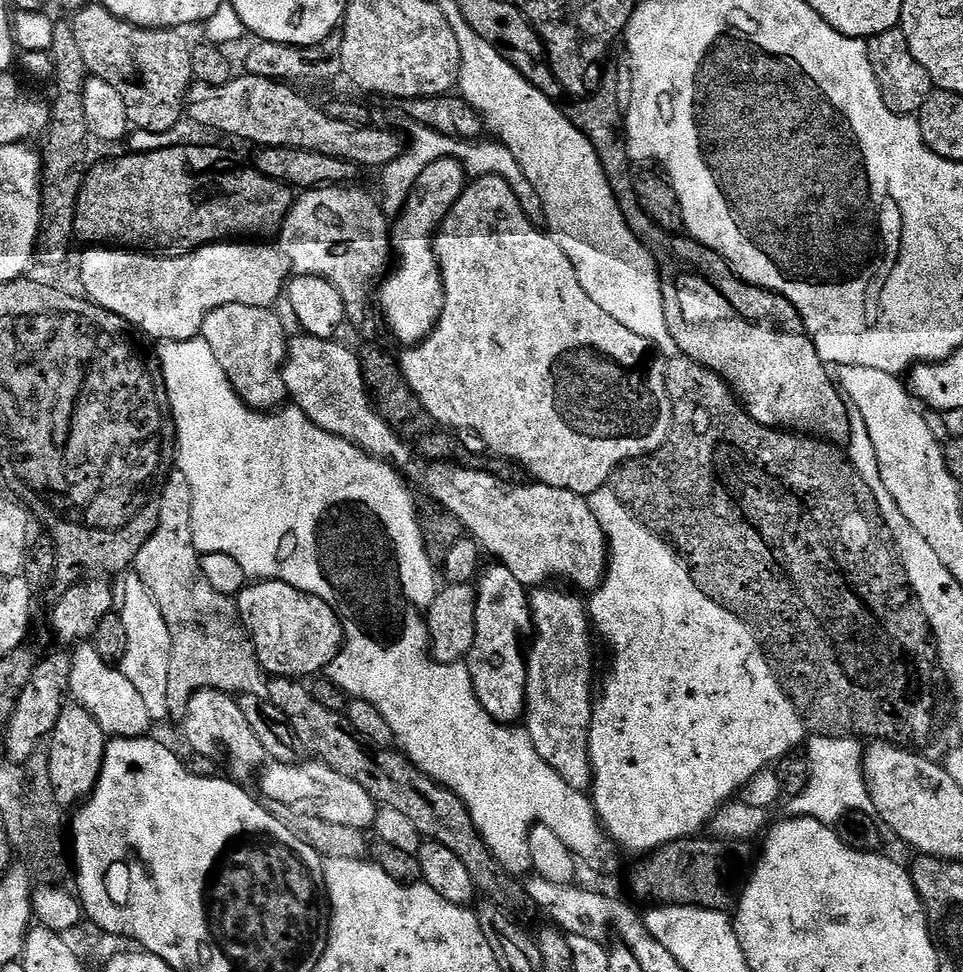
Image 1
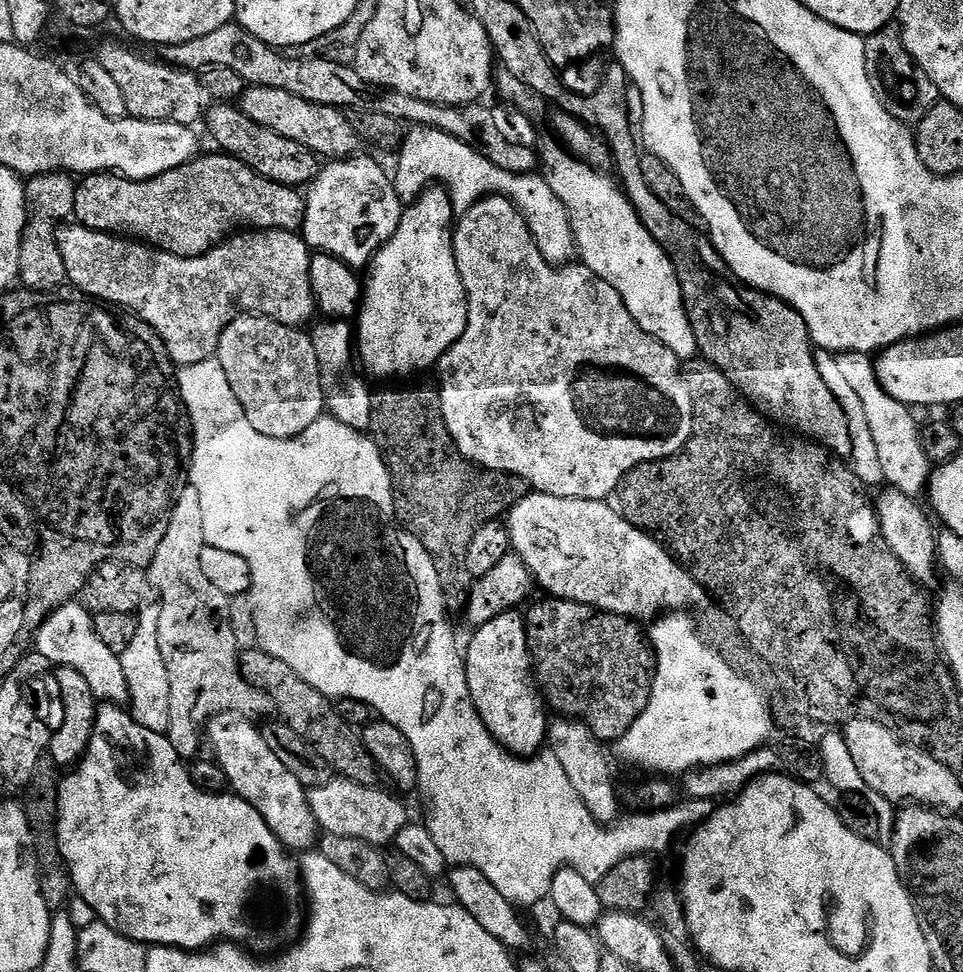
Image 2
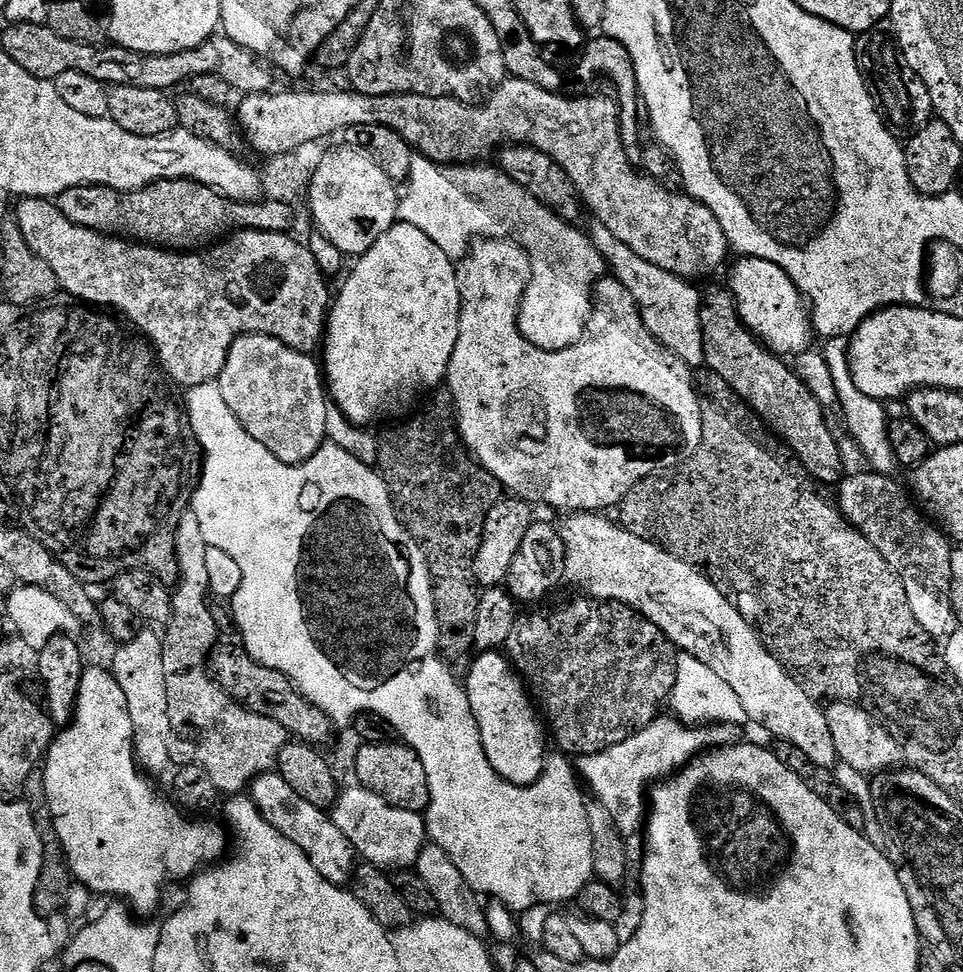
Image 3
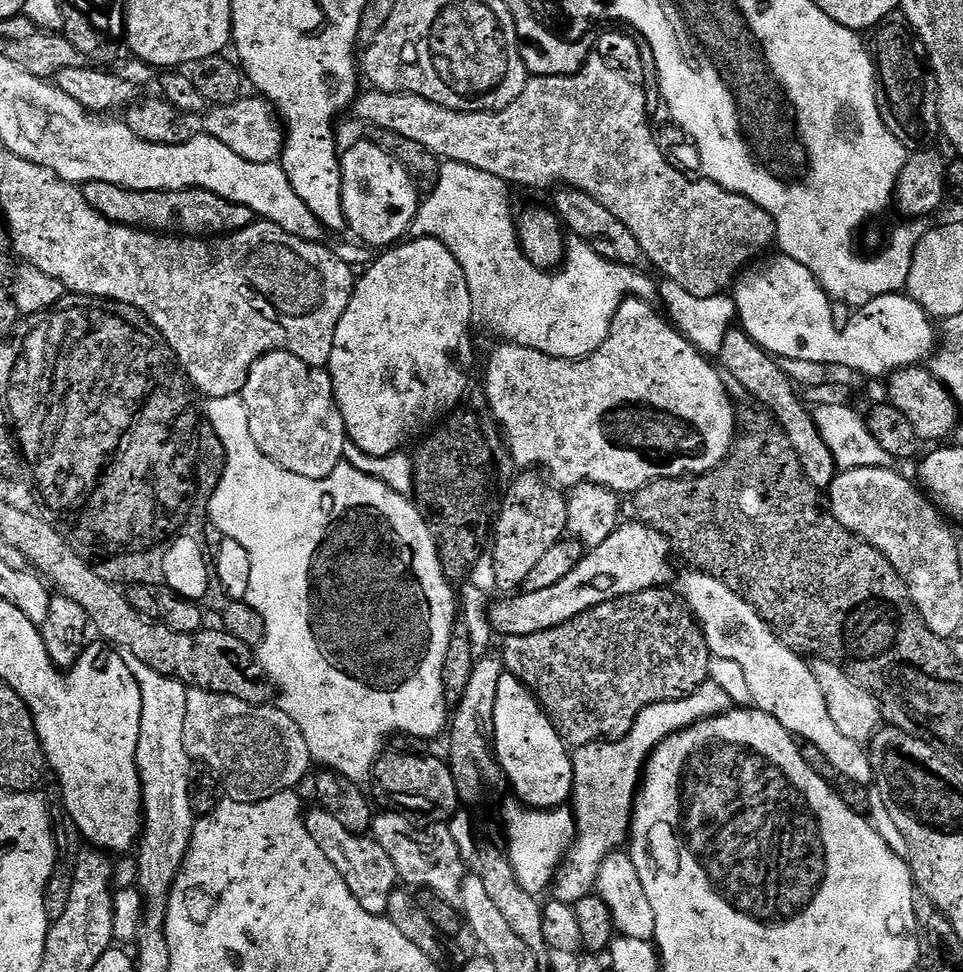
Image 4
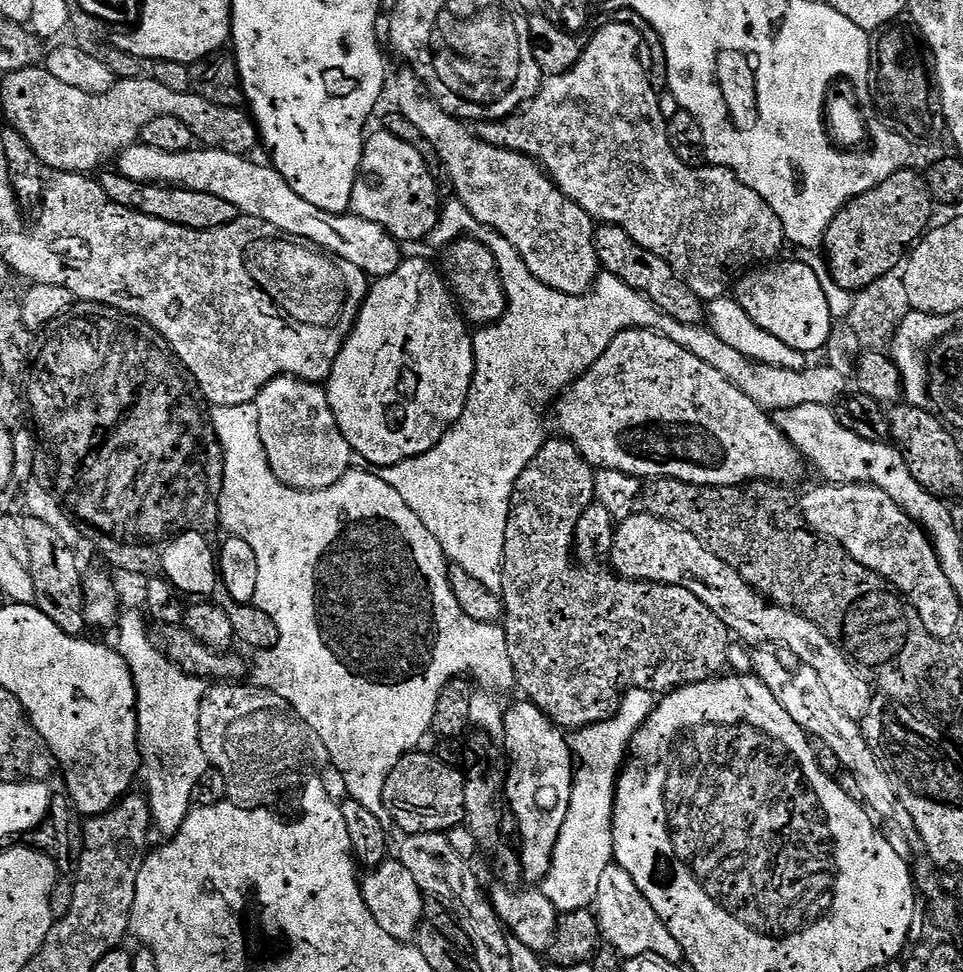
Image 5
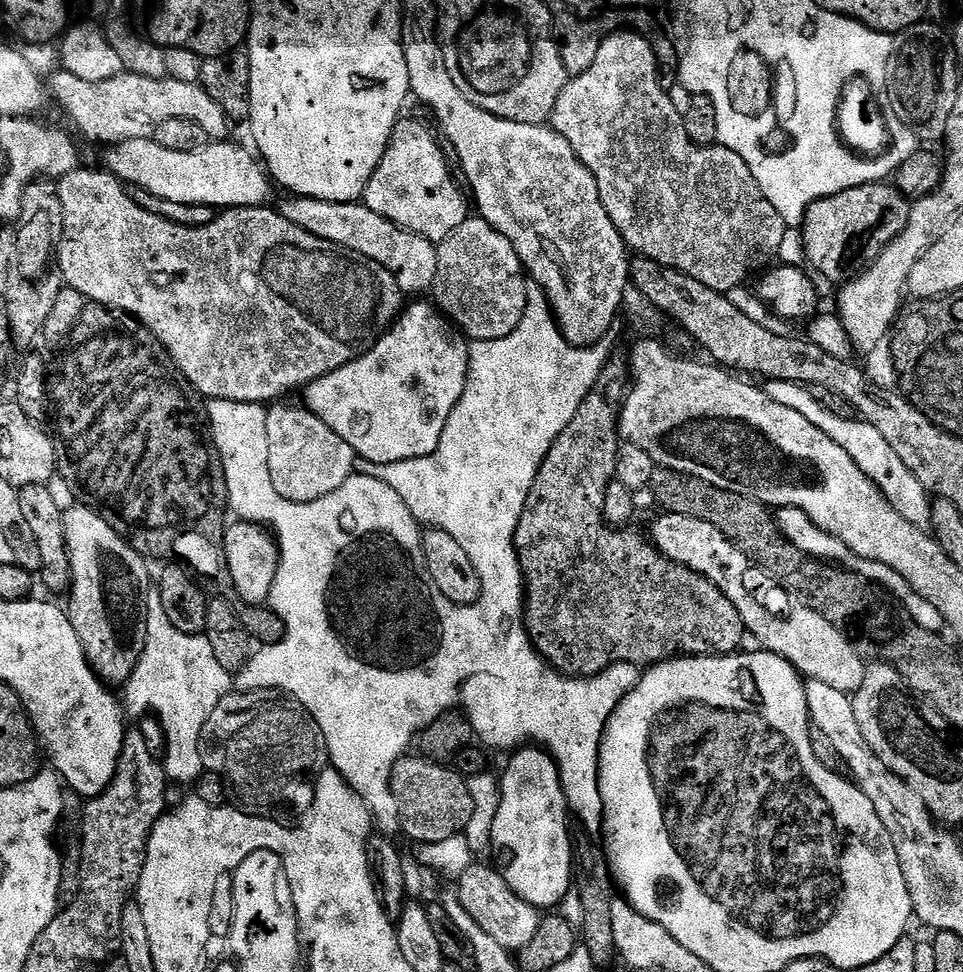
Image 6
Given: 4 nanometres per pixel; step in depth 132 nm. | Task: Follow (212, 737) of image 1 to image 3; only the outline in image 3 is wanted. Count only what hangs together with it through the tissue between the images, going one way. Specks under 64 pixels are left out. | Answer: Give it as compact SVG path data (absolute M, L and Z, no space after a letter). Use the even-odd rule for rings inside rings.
M278 772L262 775L253 781L250 794L264 813L265 819L269 819L284 837L302 849L320 873L333 884L342 886L349 883L354 872L354 862L358 860L358 851L325 809L308 802Z

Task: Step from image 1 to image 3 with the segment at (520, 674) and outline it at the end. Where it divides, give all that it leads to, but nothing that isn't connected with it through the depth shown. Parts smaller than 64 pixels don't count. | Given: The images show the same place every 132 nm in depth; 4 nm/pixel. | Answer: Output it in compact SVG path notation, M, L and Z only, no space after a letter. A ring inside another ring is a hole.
M484 650L473 662L472 673L468 676L468 682L466 680L470 706L481 730L485 752L497 773L510 783L525 786L537 784L546 771L546 757L549 755L544 745L546 728L525 681L516 671L513 661L502 653L500 650Z

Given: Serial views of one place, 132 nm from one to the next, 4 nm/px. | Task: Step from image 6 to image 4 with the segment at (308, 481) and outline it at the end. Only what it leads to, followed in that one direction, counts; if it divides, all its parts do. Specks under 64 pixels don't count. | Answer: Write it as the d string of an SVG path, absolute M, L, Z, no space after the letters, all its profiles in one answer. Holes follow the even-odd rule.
M267 352L261 360L254 362L242 395L248 411L250 434L254 442L258 442L258 450L285 472L307 480L321 480L345 459L344 447L350 444L348 431L344 429L344 419L332 395L332 378L325 369L311 368L302 362L302 358L289 352Z

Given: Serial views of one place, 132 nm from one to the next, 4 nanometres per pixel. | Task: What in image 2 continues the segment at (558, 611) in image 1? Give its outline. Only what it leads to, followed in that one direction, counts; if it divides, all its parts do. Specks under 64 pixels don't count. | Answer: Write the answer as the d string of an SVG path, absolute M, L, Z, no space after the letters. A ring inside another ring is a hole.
M556 718L551 721L548 730L547 747L562 762L562 770L566 770L566 778L570 778L570 786L578 790L582 802L586 802L586 810L592 817L605 826L616 823L621 815L620 800L616 797L616 788L612 785L612 772L608 769L608 760L604 757L601 741L593 736L579 720Z

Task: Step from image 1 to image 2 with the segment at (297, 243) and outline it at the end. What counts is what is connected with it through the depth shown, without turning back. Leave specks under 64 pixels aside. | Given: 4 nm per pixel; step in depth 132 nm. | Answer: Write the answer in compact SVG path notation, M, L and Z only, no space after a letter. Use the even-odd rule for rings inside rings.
M365 154L334 160L317 171L304 196L302 239L309 249L333 256L353 270L364 270L396 232L398 201L384 172Z

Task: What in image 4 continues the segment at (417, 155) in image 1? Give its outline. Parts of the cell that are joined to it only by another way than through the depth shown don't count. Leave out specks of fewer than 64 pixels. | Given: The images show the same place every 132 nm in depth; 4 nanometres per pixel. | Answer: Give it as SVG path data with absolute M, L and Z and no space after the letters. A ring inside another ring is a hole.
M445 160L440 166L438 186L434 186L434 190L423 197L414 222L408 228L409 237L431 238L442 242L446 250L458 258L458 266L462 266L462 274L466 274L466 286L472 299L472 323L477 329L497 332L501 341L533 348L555 360L581 360L584 356L594 354L602 342L606 342L614 314L618 314L618 306L622 306L627 296L649 302L657 299L657 281L643 276L643 271L612 264L602 258L602 254L594 254L590 246L579 242L567 245L564 262L559 270L534 267L520 249L518 224L514 212L512 216L508 192L509 185L494 178L494 174Z

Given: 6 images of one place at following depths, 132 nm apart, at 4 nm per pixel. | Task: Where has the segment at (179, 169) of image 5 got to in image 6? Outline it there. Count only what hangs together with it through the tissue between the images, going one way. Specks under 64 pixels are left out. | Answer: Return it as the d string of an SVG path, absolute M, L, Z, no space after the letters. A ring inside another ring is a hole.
M309 196L288 198L278 211L290 222L310 230L318 238L326 238L326 242L334 242L343 248L354 250L371 260L373 264L382 266L398 282L400 291L409 297L416 298L419 292L427 293L435 280L438 271L437 245L431 240L422 238L413 232L399 228L394 222L374 214L362 202L355 204L339 204L325 200L311 200Z

